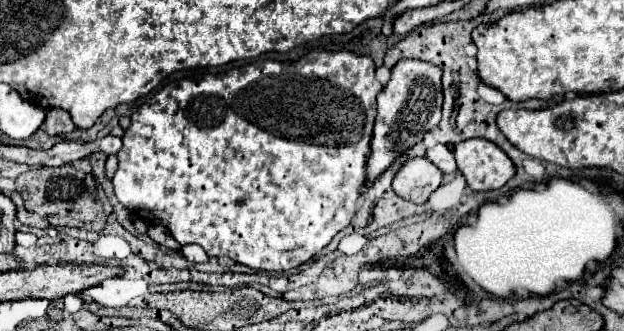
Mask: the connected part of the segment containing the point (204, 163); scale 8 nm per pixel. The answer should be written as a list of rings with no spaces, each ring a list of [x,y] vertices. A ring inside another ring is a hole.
[[[312,50],[296,62],[256,60],[244,68],[230,68],[224,74],[206,74],[200,78],[182,78],[168,82],[150,100],[146,100],[134,114],[132,124],[124,132],[122,148],[118,150],[118,170],[112,178],[116,198],[136,216],[148,224],[162,224],[170,230],[180,246],[198,244],[212,258],[230,256],[234,262],[258,270],[292,270],[298,264],[316,256],[342,228],[346,228],[356,210],[360,190],[366,176],[366,158],[370,154],[372,126],[376,118],[376,96],[382,84],[374,76],[374,62],[370,56],[358,56],[348,50]]]

